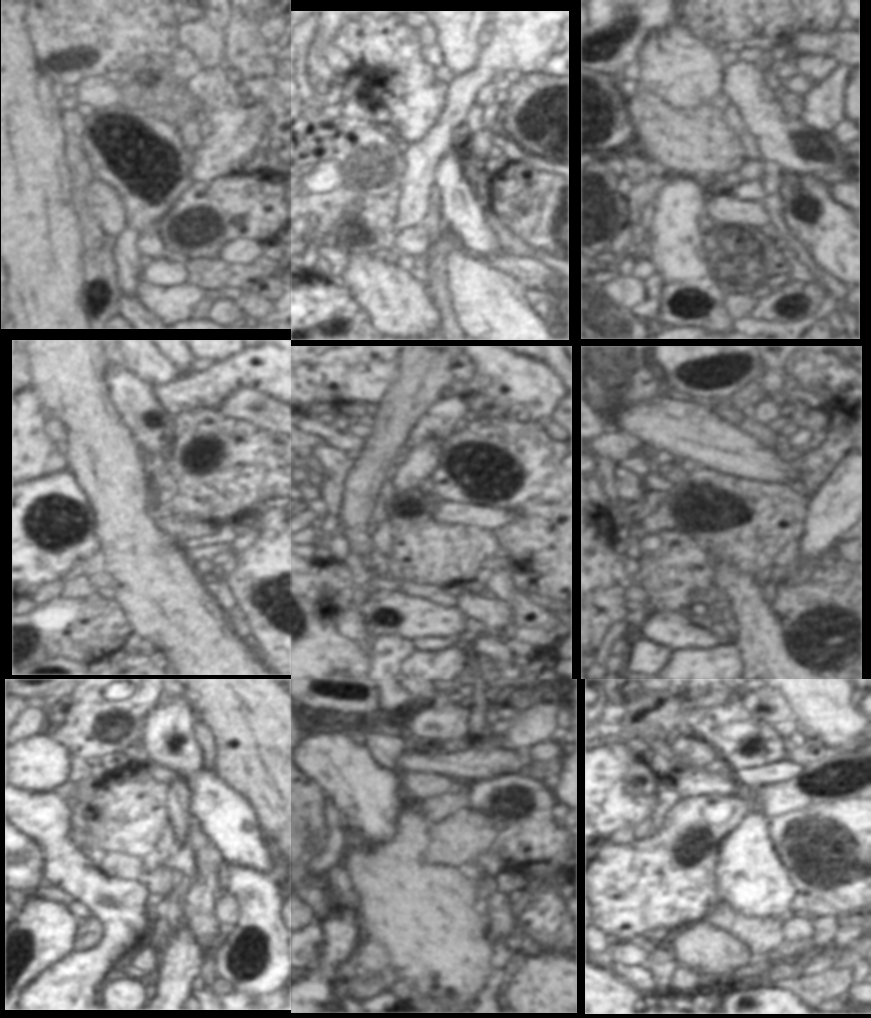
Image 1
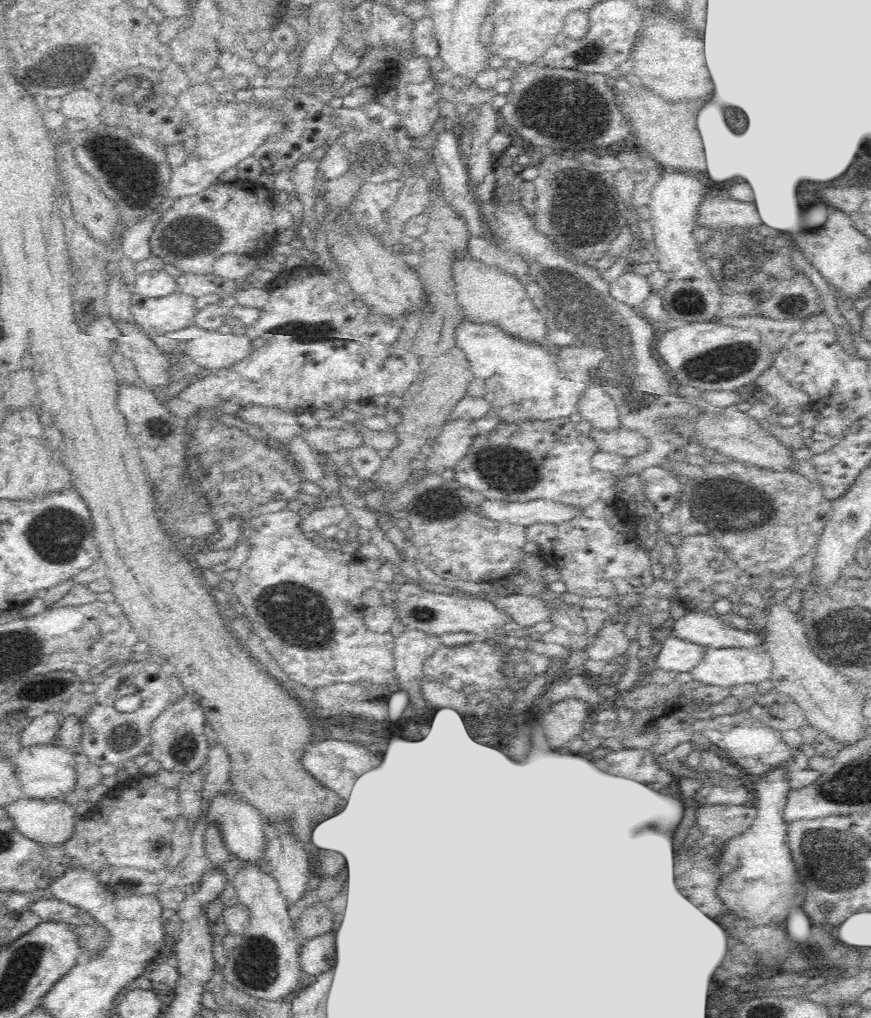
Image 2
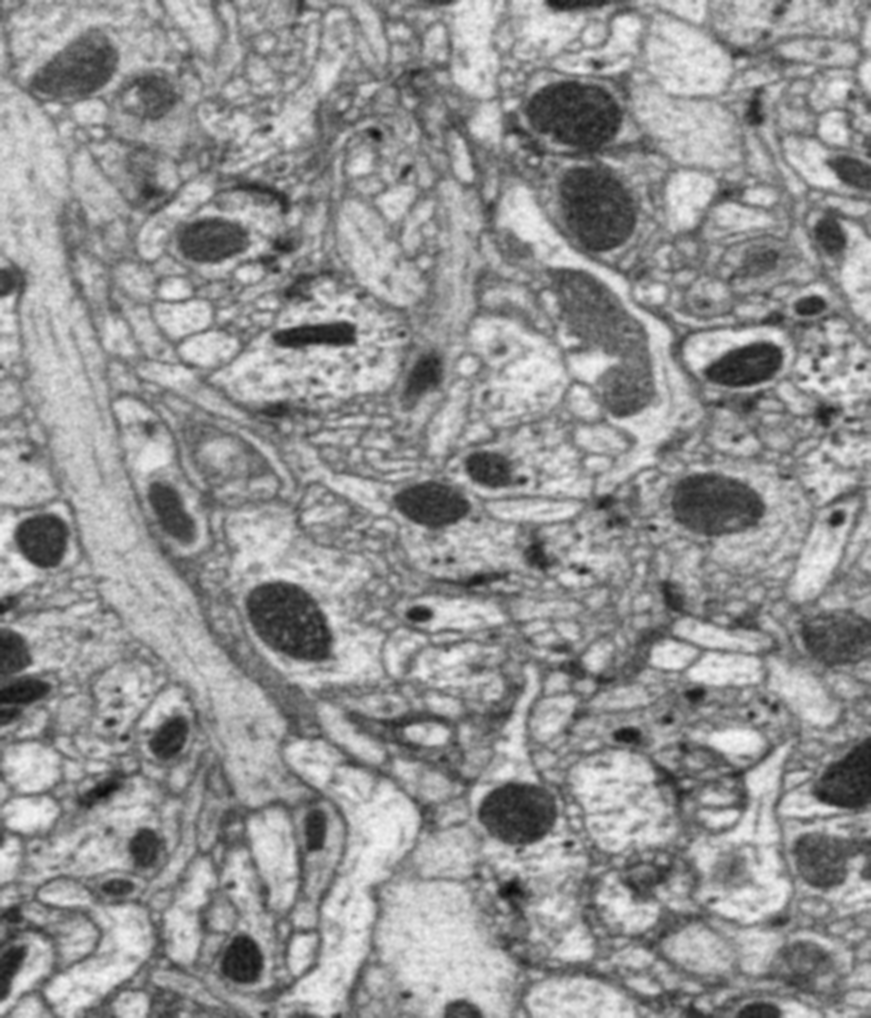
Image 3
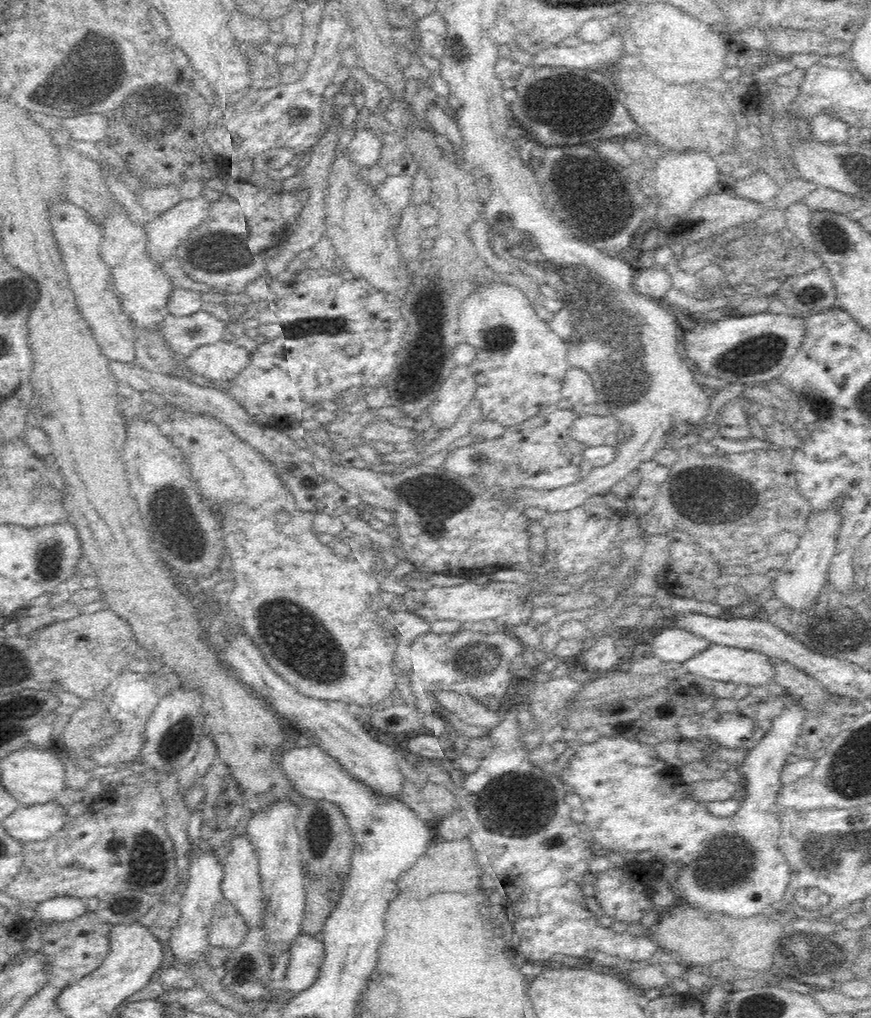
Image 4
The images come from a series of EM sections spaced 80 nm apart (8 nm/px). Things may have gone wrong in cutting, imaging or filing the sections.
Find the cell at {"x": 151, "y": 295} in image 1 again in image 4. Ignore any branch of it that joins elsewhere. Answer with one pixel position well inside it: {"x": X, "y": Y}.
{"x": 184, "y": 336}

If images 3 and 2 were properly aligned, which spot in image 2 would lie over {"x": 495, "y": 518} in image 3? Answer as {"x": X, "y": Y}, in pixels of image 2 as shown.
{"x": 509, "y": 520}

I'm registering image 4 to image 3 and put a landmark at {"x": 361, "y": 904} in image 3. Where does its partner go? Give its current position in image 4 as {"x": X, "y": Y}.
{"x": 365, "y": 915}

